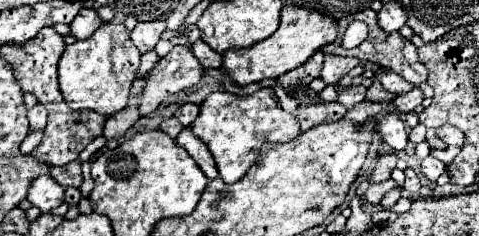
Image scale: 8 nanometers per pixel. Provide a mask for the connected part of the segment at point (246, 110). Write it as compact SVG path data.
M268 87L252 95L234 95L226 91L210 93L200 105L200 115L190 125L190 129L208 145L210 153L214 155L218 173L226 183L234 183L242 179L244 173L248 173L250 165L258 157L260 147L266 141L286 143L300 135L300 125L296 117L280 107L274 89Z

